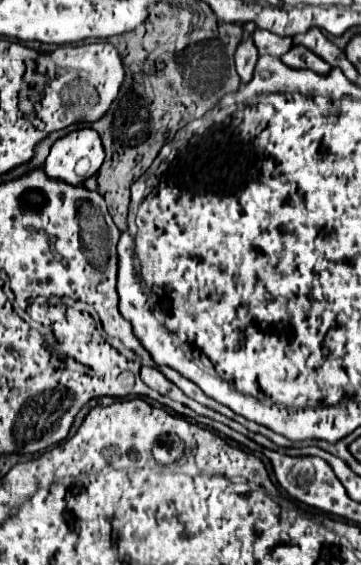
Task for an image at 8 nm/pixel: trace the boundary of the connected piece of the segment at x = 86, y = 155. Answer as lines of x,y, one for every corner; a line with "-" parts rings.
90,128
74,130
52,146
44,172
48,178
66,182
70,186
82,186
100,170
102,160
104,150
98,134
94,134

